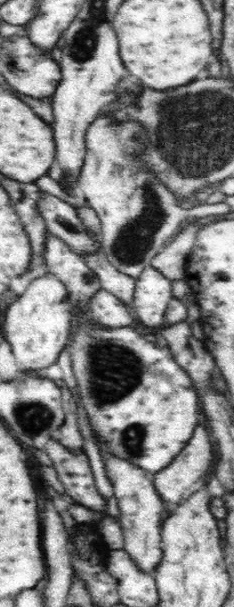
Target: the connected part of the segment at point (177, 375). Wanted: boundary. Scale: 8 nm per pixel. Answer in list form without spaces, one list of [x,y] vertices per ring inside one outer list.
[[[84,316],[71,340],[71,360],[81,394],[81,404],[87,412],[97,441],[108,446],[109,453],[140,466],[147,473],[154,474],[169,466],[189,442],[200,417],[197,391],[191,384],[191,377],[185,374],[185,369],[177,364],[169,350],[147,342],[131,327],[97,329],[86,323]]]

